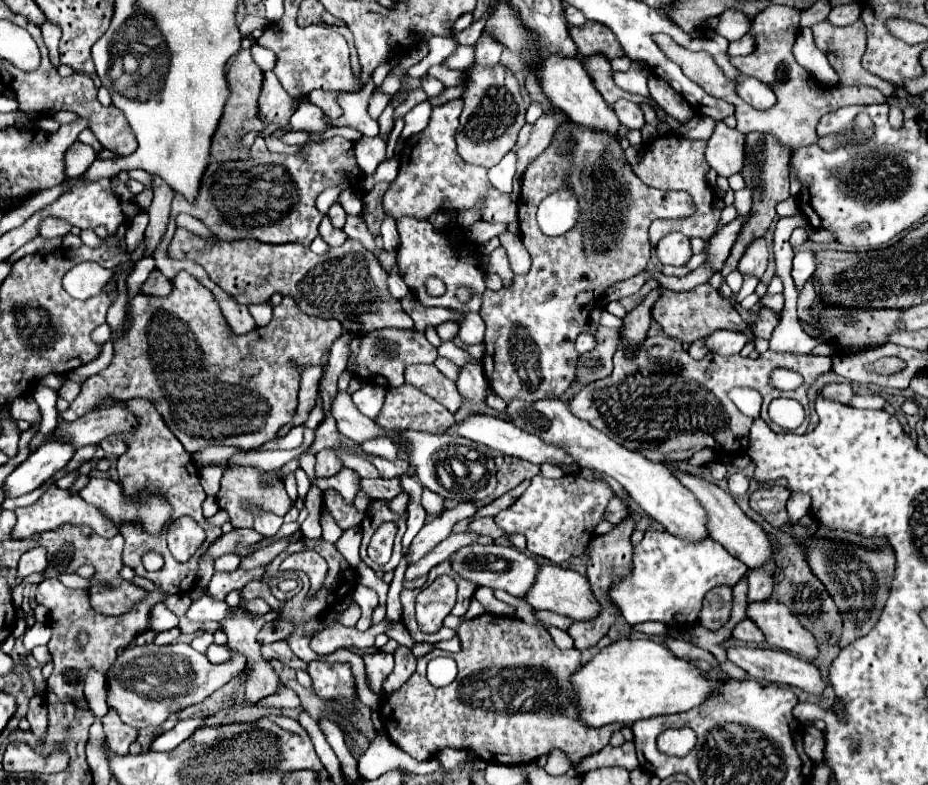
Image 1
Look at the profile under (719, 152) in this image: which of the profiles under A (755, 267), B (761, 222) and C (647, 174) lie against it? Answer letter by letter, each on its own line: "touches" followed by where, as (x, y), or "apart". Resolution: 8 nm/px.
A: apart
B: touches (744, 153)
C: touches (704, 155)

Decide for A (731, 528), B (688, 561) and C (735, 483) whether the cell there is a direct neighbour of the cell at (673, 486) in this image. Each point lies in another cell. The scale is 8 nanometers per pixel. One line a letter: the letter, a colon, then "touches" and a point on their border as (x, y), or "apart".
A: touches (696, 498)
B: touches (684, 539)
C: apart

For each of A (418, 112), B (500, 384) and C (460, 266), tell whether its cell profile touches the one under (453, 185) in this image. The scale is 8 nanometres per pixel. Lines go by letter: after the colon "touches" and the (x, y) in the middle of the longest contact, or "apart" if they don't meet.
A: touches (423, 128)
B: touches (517, 211)
C: touches (412, 216)

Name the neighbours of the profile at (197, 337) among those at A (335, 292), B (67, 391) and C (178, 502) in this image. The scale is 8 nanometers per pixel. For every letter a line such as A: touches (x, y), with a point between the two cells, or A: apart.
A: touches (310, 313)
B: touches (78, 393)
C: touches (164, 421)

